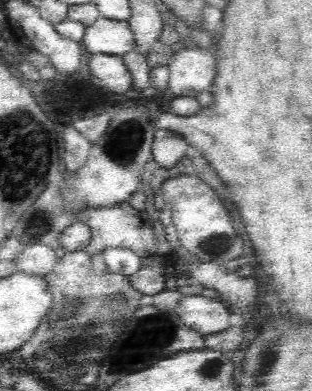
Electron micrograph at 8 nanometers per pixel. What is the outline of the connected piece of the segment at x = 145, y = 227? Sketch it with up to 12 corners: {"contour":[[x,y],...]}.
{"contour":[[129,201],[87,207],[76,220],[91,229],[90,257],[123,247],[157,254],[147,211]]}

